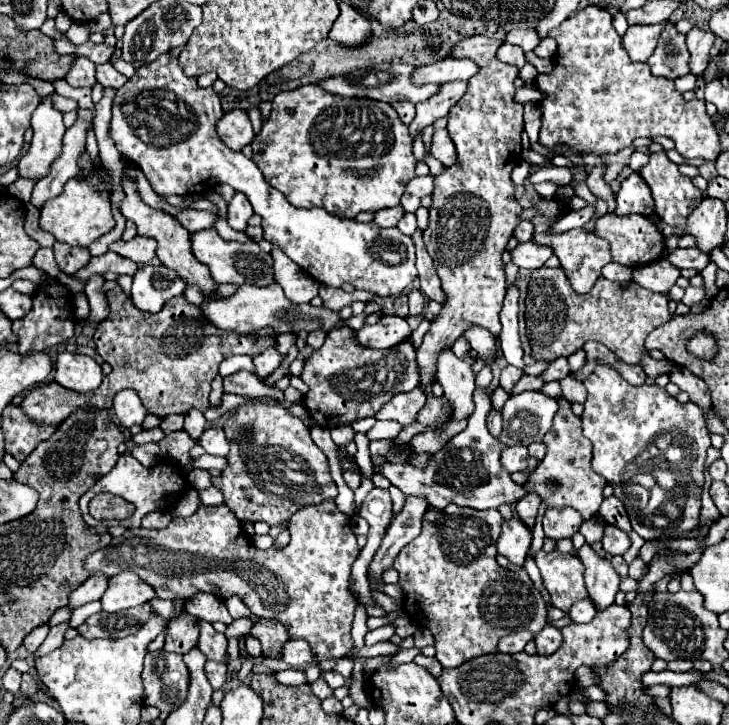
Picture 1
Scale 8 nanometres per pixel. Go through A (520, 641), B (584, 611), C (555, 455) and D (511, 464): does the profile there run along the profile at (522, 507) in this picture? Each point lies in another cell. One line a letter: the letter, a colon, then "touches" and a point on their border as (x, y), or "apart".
A: apart
B: apart
C: touches (536, 493)
D: apart

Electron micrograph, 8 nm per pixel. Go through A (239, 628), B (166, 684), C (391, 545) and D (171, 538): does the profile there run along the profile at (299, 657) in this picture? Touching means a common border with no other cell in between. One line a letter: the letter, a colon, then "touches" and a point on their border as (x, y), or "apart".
A: apart
B: apart
C: apart
D: touches (309, 646)

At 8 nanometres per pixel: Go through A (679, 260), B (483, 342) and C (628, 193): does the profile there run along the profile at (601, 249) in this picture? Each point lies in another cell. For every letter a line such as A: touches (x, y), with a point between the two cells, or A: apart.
A: apart
B: apart
C: apart

